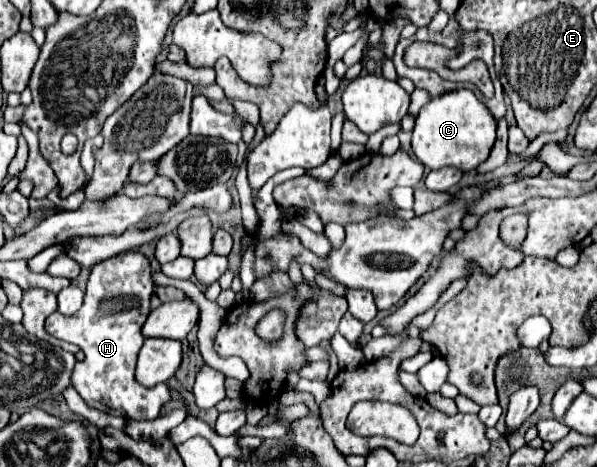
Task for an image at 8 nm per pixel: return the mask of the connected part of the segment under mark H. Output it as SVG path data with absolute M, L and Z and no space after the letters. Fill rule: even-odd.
M120 253L112 259L98 263L96 267L92 267L86 295L84 295L84 305L74 315L48 317L48 321L44 325L46 331L56 339L76 343L86 355L84 361L80 365L76 365L76 371L72 373L72 385L80 393L80 397L86 401L88 407L94 407L94 409L100 409L100 411L112 415L113 411L119 411L130 419L156 419L162 413L164 403L170 401L168 385L162 383L156 387L142 387L134 377L136 357L144 343L142 325L150 313L152 291L154 291L154 281L152 281L152 269L150 269L148 259L140 253Z

